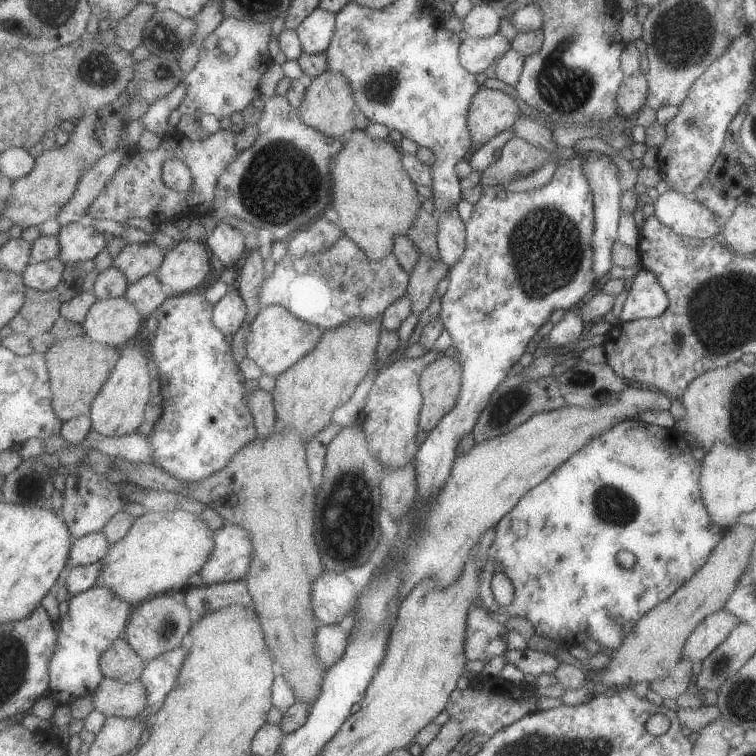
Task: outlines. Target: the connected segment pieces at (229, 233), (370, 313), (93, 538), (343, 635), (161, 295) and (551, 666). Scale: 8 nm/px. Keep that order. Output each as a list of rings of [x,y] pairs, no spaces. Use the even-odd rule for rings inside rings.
[[[219,222],[214,232],[209,236],[207,244],[215,256],[228,266],[236,266],[246,254],[246,236],[238,228]]]
[[[342,234],[338,242],[320,254],[298,258],[289,252],[276,264],[271,277],[262,286],[260,306],[284,305],[306,322],[325,330],[334,330],[348,320],[374,320],[383,316],[394,302],[406,296],[409,274],[400,266],[394,253],[373,261],[348,236]]]
[[[104,532],[88,534],[88,536],[75,541],[72,554],[70,554],[70,564],[76,568],[78,566],[92,566],[100,560],[104,560],[112,547],[113,544]]]
[[[322,623],[316,638],[316,650],[326,668],[332,668],[342,658],[349,642],[349,629],[345,625]]]
[[[158,274],[148,275],[140,282],[132,283],[127,297],[138,306],[144,318],[158,312],[172,293]]]
[[[528,648],[507,650],[504,655],[508,664],[512,664],[525,674],[532,674],[535,677],[540,676],[540,674],[554,673],[561,662],[558,656],[551,653],[533,651]]]

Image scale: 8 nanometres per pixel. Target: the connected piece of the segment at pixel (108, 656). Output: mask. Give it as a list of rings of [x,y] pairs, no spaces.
[[[126,638],[118,640],[112,646],[112,650],[108,650],[101,660],[106,677],[118,679],[126,684],[142,680],[147,665],[148,662],[142,658],[141,654],[138,654]]]

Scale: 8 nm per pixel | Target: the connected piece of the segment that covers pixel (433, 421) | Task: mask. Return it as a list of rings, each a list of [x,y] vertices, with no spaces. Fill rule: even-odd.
[[[444,355],[426,366],[419,382],[423,404],[418,428],[431,431],[458,402],[462,366],[456,357]]]

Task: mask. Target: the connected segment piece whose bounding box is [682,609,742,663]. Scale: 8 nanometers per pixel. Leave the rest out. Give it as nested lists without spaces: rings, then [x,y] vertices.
[[[720,609],[707,616],[688,636],[682,657],[692,660],[693,663],[702,662],[721,642],[724,642],[730,632],[742,624],[734,614]]]

